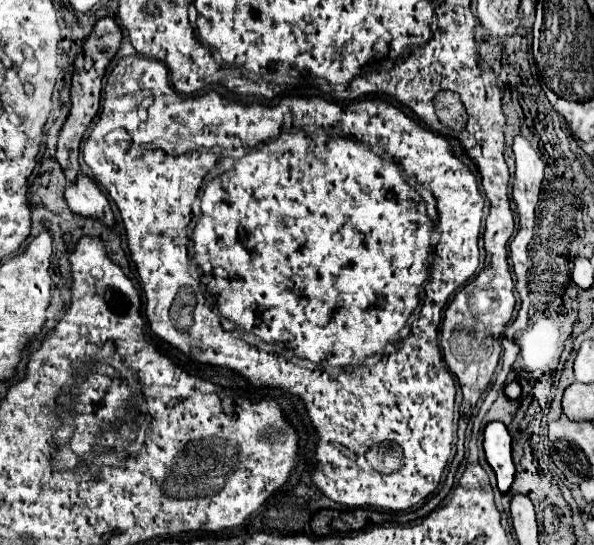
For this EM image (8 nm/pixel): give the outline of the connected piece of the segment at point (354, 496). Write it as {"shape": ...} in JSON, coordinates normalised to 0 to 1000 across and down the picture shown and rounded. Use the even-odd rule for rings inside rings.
{"shape":[[[219,101],[219,105],[209,105],[209,108],[202,108],[202,116],[199,116],[199,119],[195,119],[195,123],[192,123],[192,127],[189,127],[189,134],[185,134],[185,138],[182,138],[182,149],[178,149],[178,160],[175,160],[175,196],[172,196],[172,207],[168,207],[168,215],[165,215],[165,222],[162,222],[162,226],[158,226],[158,233],[155,233],[155,244],[152,244],[152,251],[148,251],[148,255],[145,255],[145,262],[141,262],[141,295],[145,295],[145,299],[148,299],[148,306],[152,306],[152,310],[155,310],[155,314],[158,314],[158,321],[162,321],[162,332],[165,332],[165,336],[168,336],[168,339],[175,339],[175,343],[178,343],[178,350],[182,350],[182,358],[185,358],[185,361],[189,361],[189,365],[192,365],[192,372],[195,372],[195,376],[199,376],[199,383],[202,383],[202,394],[205,394],[205,402],[209,402],[209,417],[212,417],[212,435],[215,435],[215,453],[219,453],[219,464],[222,464],[222,475],[226,475],[226,483],[229,483],[229,497],[232,497],[232,505],[236,505],[236,519],[239,519],[239,530],[242,530],[242,538],[246,538],[246,582],[249,582],[249,589],[253,589],[253,604],[256,604],[256,607],[259,607],[259,611],[263,611],[263,615],[266,615],[266,618],[269,618],[269,622],[276,622],[276,626],[283,626],[283,629],[286,629],[286,633],[293,633],[293,637],[296,637],[296,640],[303,640],[303,644],[306,644],[306,648],[313,648],[313,651],[316,651],[316,655],[323,655],[323,659],[330,659],[330,662],[340,662],[340,666],[354,666],[354,670],[364,670],[364,673],[384,673],[384,677],[394,677],[394,681],[401,681],[401,684],[404,684],[404,688],[411,688],[411,692],[414,692],[414,695],[418,695],[418,699],[421,699],[421,703],[424,703],[424,706],[431,706],[431,710],[438,710],[438,706],[458,706],[458,710],[475,710],[475,714],[481,714],[481,717],[488,717],[488,721],[498,721],[498,725],[505,725],[505,728],[508,728],[508,732],[512,732],[512,739],[515,739],[515,750],[519,750],[519,761],[522,761],[522,769],[525,769],[525,780],[529,780],[529,783],[532,783],[532,791],[535,791],[535,820],[532,820],[532,842],[535,842],[535,861],[532,861],[532,864],[529,864],[529,872],[525,872],[525,879],[529,879],[529,886],[532,886],[532,890],[535,890],[535,897],[539,897],[539,901],[542,901],[542,905],[545,905],[545,908],[552,908],[552,912],[556,912],[556,916],[559,916],[559,919],[566,919],[566,923],[576,923],[576,927],[582,927],[582,930],[584,930],[584,932],[591,932],[591,934],[594,934],[594,932],[606,932],[606,930],[616,930],[616,928],[620,928],[620,930],[626,930],[626,932],[636,932],[636,934],[650,934],[650,936],[657,936],[657,938],[680,938],[680,934],[690,934],[690,930],[694,930],[694,927],[700,927],[700,923],[707,923],[707,919],[710,919],[710,916],[714,916],[714,912],[721,912],[721,908],[724,908],[724,905],[727,905],[727,901],[731,901],[731,897],[734,897],[734,894],[737,894],[737,886],[741,886],[741,875],[744,875],[744,864],[747,864],[747,857],[751,857],[751,850],[754,850],[754,839],[758,839],[758,820],[761,820],[761,765],[764,765],[764,725],[768,725],[768,706],[764,706],[764,695],[761,695],[761,688],[758,688],[758,684],[754,684],[754,677],[751,677],[751,666],[747,666],[747,659],[744,659],[744,648],[741,648],[741,637],[737,637],[737,596],[741,596],[741,585],[744,585],[744,571],[747,571],[747,563],[751,563],[751,556],[754,556],[754,549],[758,549],[758,545],[761,545],[761,541],[764,541],[764,538],[768,538],[768,534],[771,534],[771,530],[774,530],[774,527],[781,527],[781,523],[785,523],[785,519],[788,519],[788,516],[791,516],[791,512],[795,512],[795,508],[798,508],[798,501],[801,501],[801,497],[805,497],[805,486],[808,486],[808,479],[805,479],[805,428],[808,428],[808,406],[811,406],[811,376],[815,376],[815,369],[811,369],[811,358],[808,358],[808,361],[805,361],[805,336],[801,336],[801,325],[798,325],[798,317],[795,317],[795,314],[791,314],[791,310],[788,310],[788,303],[781,303],[781,299],[778,299],[778,295],[771,295],[771,292],[764,292],[764,288],[761,288],[761,277],[758,277],[758,262],[754,262],[754,259],[751,259],[751,255],[747,255],[747,251],[744,251],[744,248],[741,248],[741,244],[727,244],[727,240],[724,240],[724,237],[717,237],[717,233],[710,233],[710,229],[707,229],[707,226],[700,226],[700,222],[694,222],[694,218],[690,218],[690,215],[684,215],[684,211],[680,211],[680,204],[677,204],[677,200],[670,200],[670,196],[663,196],[663,193],[657,193],[657,189],[650,189],[650,185],[640,185],[640,182],[630,182],[630,185],[626,185],[626,182],[609,182],[609,185],[593,185],[593,189],[579,189],[579,193],[569,193],[569,189],[552,189],[552,185],[545,185],[545,182],[542,182],[542,178],[481,178],[481,182],[475,182],[475,185],[471,185],[471,189],[468,189],[468,193],[448,193],[448,189],[421,189],[421,193],[411,193],[411,189],[397,189],[397,185],[384,185],[384,182],[377,182],[377,178],[374,178],[374,174],[367,174],[367,171],[364,171],[364,167],[350,167],[350,171],[343,171],[343,174],[333,174],[333,178],[306,178],[306,174],[300,174],[300,171],[296,171],[296,167],[293,167],[293,163],[290,163],[290,160],[286,160],[286,152],[283,152],[283,130],[279,130],[279,123],[276,123],[276,119],[273,119],[273,116],[266,116],[266,112],[256,112],[256,108],[246,108],[246,105],[236,105],[236,101]],[[246,178],[251,178],[251,182],[253,182],[253,183],[254,183],[254,189],[256,189],[256,193],[253,193],[253,196],[249,196],[249,222],[236,222],[236,215],[232,215],[232,193],[236,193],[236,185],[239,185],[239,182],[246,182]],[[515,233],[542,233],[542,237],[549,237],[549,240],[552,240],[552,244],[559,244],[559,240],[562,240],[562,237],[566,237],[566,233],[569,233],[569,244],[572,244],[572,248],[582,248],[582,251],[572,251],[572,248],[549,248],[549,251],[522,251],[522,248],[515,248],[515,240],[512,240],[512,237],[515,237]],[[192,237],[209,237],[209,240],[212,240],[212,244],[215,244],[215,255],[219,255],[219,262],[215,262],[215,266],[212,266],[212,251],[182,251],[182,248],[185,248],[185,244],[189,244],[189,240],[192,240]],[[296,248],[301,248],[301,250],[303,250],[303,261],[313,261],[313,262],[320,262],[320,264],[325,264],[325,266],[328,266],[328,268],[330,268],[330,270],[333,270],[333,272],[335,272],[335,273],[333,273],[333,277],[316,277],[316,281],[306,281],[306,284],[290,284],[290,281],[283,281],[283,277],[279,277],[279,273],[276,273],[276,262],[273,262],[273,259],[279,259],[279,261],[285,261],[285,262],[296,262],[296,261],[300,261],[300,257],[298,257],[298,255],[296,255]],[[394,270],[424,270],[424,273],[421,273],[421,277],[418,277],[418,284],[414,284],[414,288],[411,288],[411,292],[404,292],[404,295],[397,295],[397,299],[394,299],[394,306],[391,306],[391,310],[387,310],[387,314],[384,314],[384,317],[377,317],[377,321],[370,321],[370,325],[367,325],[367,328],[360,328],[360,332],[357,332],[357,336],[350,336],[350,339],[347,339],[347,347],[343,347],[343,354],[340,354],[340,398],[337,398],[337,402],[333,402],[333,409],[330,409],[330,417],[327,417],[327,428],[323,428],[323,446],[327,446],[327,479],[330,479],[330,486],[333,486],[333,490],[337,490],[337,497],[340,497],[340,523],[343,523],[343,527],[347,527],[347,530],[350,530],[350,534],[354,534],[354,538],[357,538],[357,541],[360,541],[360,549],[364,549],[364,563],[367,563],[367,567],[370,567],[370,574],[374,574],[374,578],[377,578],[377,582],[384,582],[384,585],[391,585],[391,589],[397,589],[397,593],[401,593],[401,604],[404,604],[404,607],[407,607],[407,611],[411,611],[411,607],[414,607],[414,611],[418,611],[418,607],[421,607],[421,611],[428,611],[428,615],[434,615],[434,618],[438,618],[438,622],[444,622],[444,626],[448,626],[448,629],[455,629],[455,633],[458,633],[458,637],[461,637],[461,640],[465,640],[465,644],[488,644],[488,648],[495,648],[495,651],[502,651],[502,655],[515,655],[515,659],[522,659],[522,662],[529,662],[529,666],[545,666],[545,670],[559,670],[559,673],[569,673],[569,677],[556,677],[556,673],[539,673],[539,677],[512,677],[512,673],[502,673],[502,670],[495,670],[495,666],[492,666],[492,662],[485,662],[485,659],[478,659],[478,655],[475,655],[475,651],[468,651],[468,648],[451,648],[451,644],[441,644],[441,640],[434,640],[434,637],[428,637],[428,633],[418,633],[418,629],[414,629],[414,626],[411,626],[411,615],[407,615],[407,611],[404,611],[404,607],[377,607],[377,604],[374,604],[374,582],[370,582],[370,574],[367,574],[367,571],[364,571],[364,563],[360,563],[360,560],[357,560],[357,552],[354,552],[354,549],[350,549],[350,538],[347,538],[347,534],[343,534],[343,530],[340,530],[340,527],[337,527],[337,519],[333,519],[333,516],[330,516],[330,512],[327,512],[327,508],[323,508],[323,505],[320,505],[320,457],[316,457],[316,453],[320,453],[320,439],[316,439],[316,428],[313,428],[313,420],[316,420],[316,413],[323,413],[323,409],[327,409],[327,406],[330,406],[330,402],[327,402],[327,391],[323,391],[323,376],[327,376],[327,369],[330,369],[330,365],[333,365],[333,354],[337,354],[337,347],[340,347],[340,339],[343,339],[343,325],[347,325],[347,321],[350,321],[350,317],[354,317],[354,314],[357,314],[357,310],[360,310],[360,306],[364,306],[364,299],[367,299],[367,295],[370,295],[370,277],[374,277],[374,273],[394,273]],[[640,273],[643,273],[643,277],[650,277],[650,281],[653,281],[653,284],[660,284],[660,292],[667,292],[667,295],[670,295],[670,299],[677,299],[677,306],[680,306],[680,310],[697,310],[697,325],[700,325],[700,332],[704,332],[704,339],[707,339],[707,343],[714,343],[714,347],[721,347],[721,350],[727,350],[727,358],[731,358],[731,365],[734,365],[734,383],[737,383],[737,417],[741,417],[741,442],[737,442],[737,453],[734,453],[734,457],[731,457],[731,479],[727,479],[727,501],[724,501],[724,512],[721,512],[721,516],[717,516],[717,505],[721,505],[721,453],[724,453],[724,424],[727,424],[727,409],[724,409],[724,402],[721,402],[721,394],[717,394],[717,376],[714,376],[714,369],[710,369],[710,365],[707,365],[707,358],[704,358],[704,350],[700,350],[700,347],[697,347],[697,343],[690,343],[690,339],[687,339],[687,336],[684,336],[684,332],[680,332],[680,328],[677,328],[677,321],[673,321],[673,314],[670,314],[670,303],[667,303],[667,299],[663,299],[663,295],[660,295],[660,292],[657,292],[657,288],[650,288],[650,284],[633,284],[633,281],[640,281]],[[714,516],[717,516],[717,523],[714,523],[714,538],[717,538],[717,545],[714,545],[714,556],[710,556],[710,567],[707,567],[707,578],[704,578],[704,585],[700,585],[700,589],[697,589],[697,593],[694,593],[694,596],[690,596],[690,615],[687,615],[687,618],[684,618],[684,622],[677,622],[677,626],[670,626],[670,622],[673,622],[673,615],[670,615],[670,607],[673,607],[673,604],[677,604],[677,600],[680,600],[680,593],[684,593],[684,585],[687,585],[687,578],[690,578],[690,574],[694,574],[694,571],[697,571],[697,567],[700,567],[700,560],[704,560],[704,538],[707,538],[707,527],[710,527],[710,519],[714,519]],[[663,626],[670,626],[670,629],[667,629],[667,640],[663,640],[663,644],[660,644],[660,648],[657,648],[657,651],[653,651],[653,655],[650,655],[650,659],[646,659],[646,662],[636,662],[636,666],[633,666],[633,670],[623,670],[623,673],[620,673],[620,670],[609,670],[609,666],[613,666],[613,659],[616,659],[616,655],[620,655],[620,651],[643,651],[643,644],[646,644],[646,637],[650,637],[650,633],[653,633],[653,629],[663,629]]]}

